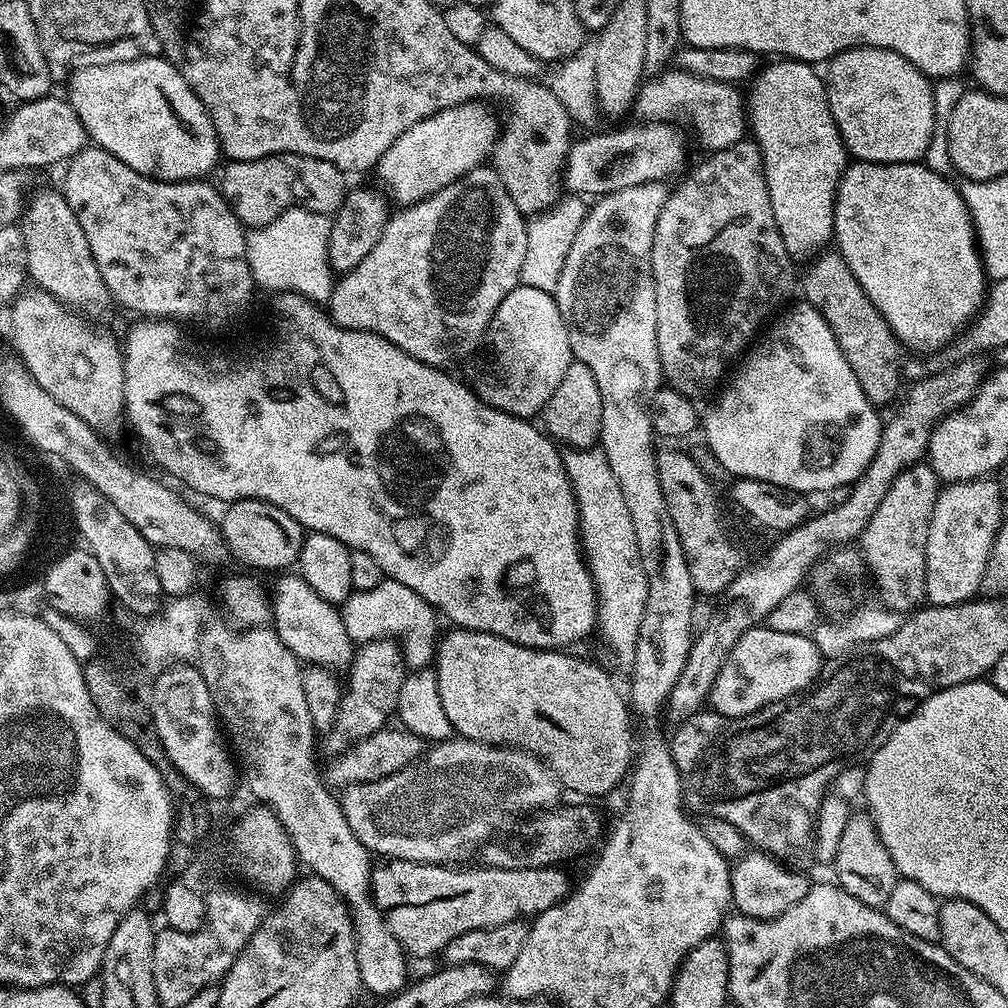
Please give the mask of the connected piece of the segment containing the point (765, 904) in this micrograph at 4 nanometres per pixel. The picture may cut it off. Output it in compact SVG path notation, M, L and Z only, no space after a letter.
M750 850L741 860L731 865L731 907L741 916L759 920L769 920L778 918L778 914L786 914L790 906L795 906L798 902L802 902L802 898L806 898L810 887L810 880L792 868L795 867L777 860L775 856L767 852Z

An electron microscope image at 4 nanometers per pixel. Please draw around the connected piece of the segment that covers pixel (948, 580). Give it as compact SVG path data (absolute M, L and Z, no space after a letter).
M992 478L948 482L937 491L926 542L924 594L928 604L954 606L980 592L990 550L1005 520L1004 500Z

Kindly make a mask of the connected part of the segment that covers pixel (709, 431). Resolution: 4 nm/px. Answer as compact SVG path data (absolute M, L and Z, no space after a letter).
M807 302L799 303L794 305L793 308L785 307L771 321L771 324L773 323L772 329L770 329L770 324L767 331L747 349L746 355L735 365L735 368L737 367L736 373L734 373L735 368L731 373L731 376L733 375L732 381L730 381L730 376L727 383L723 385L723 388L725 388L724 393L720 396L720 404L714 405L705 416L703 413L702 432L704 428L704 440L708 443L708 448L712 451L713 458L726 471L733 472L731 474L733 477L758 478L762 482L774 482L783 488L792 488L796 492L805 494L832 492L835 488L844 490L855 484L859 476L866 470L866 466L870 466L870 458L874 458L874 450L878 450L882 416L880 420L879 414L876 413L879 411L868 401L866 394L862 394L862 386L858 386L858 378L854 378L854 370L850 370L850 362L846 362L846 357L842 355L842 350L838 350L838 342L834 342L834 334L830 330L830 326L826 326L826 318L822 318L822 314L818 314L818 310L814 310L814 306L810 306Z

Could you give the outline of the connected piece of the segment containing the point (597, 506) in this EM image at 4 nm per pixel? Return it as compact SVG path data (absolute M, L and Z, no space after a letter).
M595 447L577 448L563 453L564 469L576 495L576 505L580 511L580 538L582 551L588 566L588 572L596 583L598 597L598 634L604 638L604 644L616 655L616 660L624 666L631 665L638 642L638 626L642 626L642 614L646 610L648 583L646 570L638 554L638 538L634 522L630 522L630 510L626 510L626 498L622 498L622 489L618 487L618 478L610 470L603 451Z

